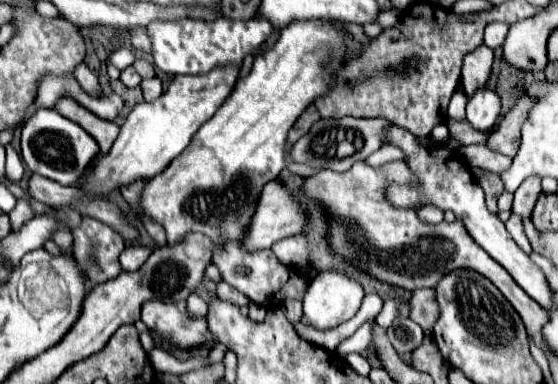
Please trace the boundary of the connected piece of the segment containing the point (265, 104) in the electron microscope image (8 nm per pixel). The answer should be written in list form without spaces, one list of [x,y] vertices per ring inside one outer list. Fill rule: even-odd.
[[[295,21],[287,29],[281,31],[279,41],[275,43],[273,49],[259,53],[253,61],[251,73],[237,81],[233,93],[229,99],[217,109],[217,113],[205,121],[205,125],[199,127],[199,131],[193,135],[191,143],[187,149],[171,161],[171,165],[159,173],[157,177],[149,179],[143,187],[143,193],[139,197],[139,211],[129,207],[129,215],[139,223],[141,215],[161,223],[167,231],[167,241],[177,243],[181,241],[189,231],[201,231],[207,233],[215,241],[225,241],[225,249],[215,251],[213,263],[221,269],[223,281],[233,285],[237,291],[247,295],[251,301],[263,305],[263,307],[277,307],[283,303],[283,299],[303,299],[303,293],[307,289],[307,283],[303,277],[299,277],[295,271],[289,267],[281,265],[281,261],[273,255],[271,249],[265,251],[255,251],[247,253],[245,249],[239,247],[239,241],[245,233],[247,223],[251,221],[251,215],[255,211],[259,193],[267,181],[277,179],[281,169],[285,167],[285,141],[287,141],[287,131],[295,123],[295,119],[303,113],[307,105],[311,105],[317,97],[325,95],[331,87],[331,77],[327,77],[325,71],[325,61],[327,57],[351,57],[353,53],[359,51],[359,45],[355,39],[341,27],[341,23],[331,25],[329,21]],[[247,265],[251,267],[249,275],[239,275],[235,273],[235,267]]]

